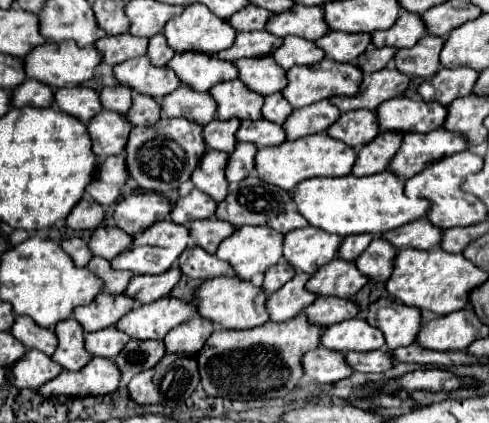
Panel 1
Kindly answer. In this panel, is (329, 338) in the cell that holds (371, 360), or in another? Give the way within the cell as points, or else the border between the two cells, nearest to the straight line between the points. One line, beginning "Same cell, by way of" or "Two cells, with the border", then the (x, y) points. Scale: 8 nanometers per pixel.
Two cells, with the border (344, 354), (348, 351), (375, 351), (376, 349), (381, 349), (384, 347)

